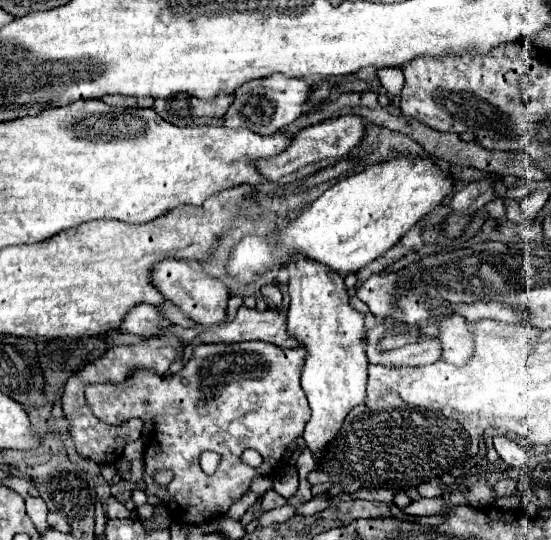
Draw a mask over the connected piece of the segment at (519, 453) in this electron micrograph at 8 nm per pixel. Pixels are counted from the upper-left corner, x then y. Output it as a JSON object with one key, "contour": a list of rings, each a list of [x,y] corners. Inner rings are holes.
{"contour":[[[494,436],[494,448],[510,468],[522,468],[528,460],[526,450],[504,436]]]}

